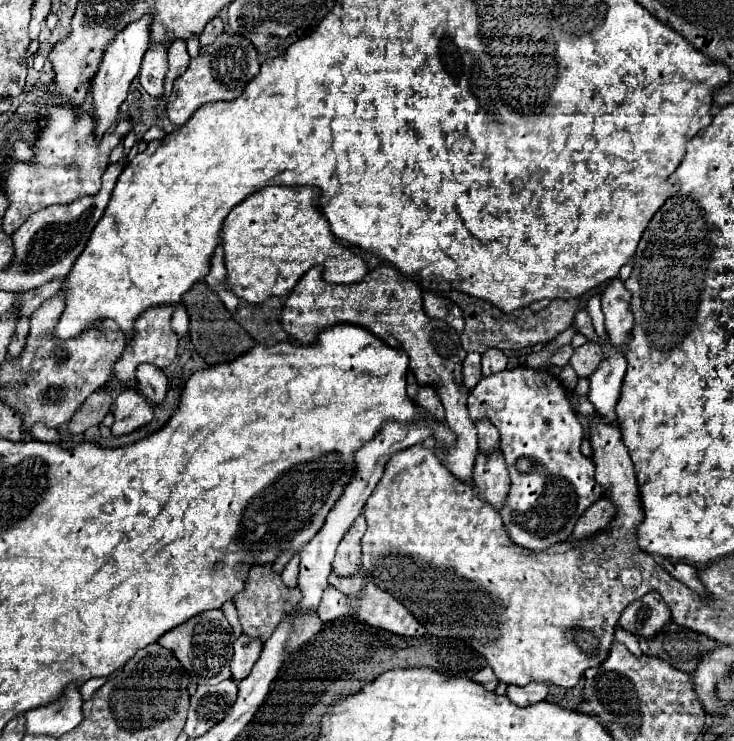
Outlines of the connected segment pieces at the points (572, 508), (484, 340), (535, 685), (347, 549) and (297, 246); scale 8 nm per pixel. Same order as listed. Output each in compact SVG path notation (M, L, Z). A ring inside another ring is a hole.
M520 365L480 379L480 383L470 391L468 411L474 421L486 417L500 433L500 451L506 459L510 491L508 499L504 501L504 507L500 507L498 513L512 543L516 543L518 547L526 547L530 551L544 551L556 543L566 541L574 531L576 519L580 519L580 515L592 503L596 503L596 499L604 497L604 489L594 479L592 461L580 453L584 427L570 405L568 389L560 383L558 377L550 375L546 369L532 369ZM522 459L530 461L530 469L524 473L520 471Z
M470 299L468 303L462 301L460 307L464 309L464 321L466 327L462 331L462 347L472 353L484 353L490 347L496 349L526 349L528 345L552 341L556 335L560 335L564 329L572 325L574 313L576 313L578 299L554 299L546 309L534 313L528 307L518 309L514 313L502 313L498 307L484 299Z
M532 681L524 687L518 687L518 685L508 687L508 699L520 707L540 703L546 699L546 695L548 695L548 685L542 681Z
M364 513L360 515L360 519L356 519L356 523L352 523L352 527L346 531L344 539L338 545L336 557L334 557L334 571L338 575L352 575L354 571L360 569L360 539L366 531L366 519Z
M264 187L258 193L252 193L240 205L236 205L224 225L222 225L222 247L224 247L224 265L226 265L226 287L240 299L250 305L260 305L270 297L286 297L292 293L300 277L314 265L320 265L322 279L330 283L356 283L362 281L368 273L366 263L360 255L352 255L350 249L334 243L334 235L326 217L316 207L316 187Z

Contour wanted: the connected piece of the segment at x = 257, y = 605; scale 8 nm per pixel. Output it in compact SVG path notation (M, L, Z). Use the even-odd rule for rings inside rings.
M272 563L252 565L248 571L246 587L244 587L244 591L240 591L240 595L236 595L234 605L238 609L242 633L266 643L270 639L270 635L274 633L274 629L278 627L278 623L284 619L284 615L288 615L288 611L296 611L296 607L300 607L300 589L286 587L280 579L280 573L276 573L272 569Z

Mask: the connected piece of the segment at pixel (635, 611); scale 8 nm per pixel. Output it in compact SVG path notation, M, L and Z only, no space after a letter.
M652 591L644 595L640 601L634 601L628 605L618 621L618 625L632 635L640 637L654 637L662 631L662 627L670 621L670 609L660 597L660 593Z

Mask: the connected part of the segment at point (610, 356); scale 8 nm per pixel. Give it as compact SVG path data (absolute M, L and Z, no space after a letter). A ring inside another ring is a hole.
M610 343L604 345L604 351L606 351L604 361L596 369L596 373L592 373L590 377L588 399L592 401L598 415L602 415L602 419L608 419L608 423L618 425L614 407L620 399L622 379L626 375L626 359L620 353L616 353L616 349Z

